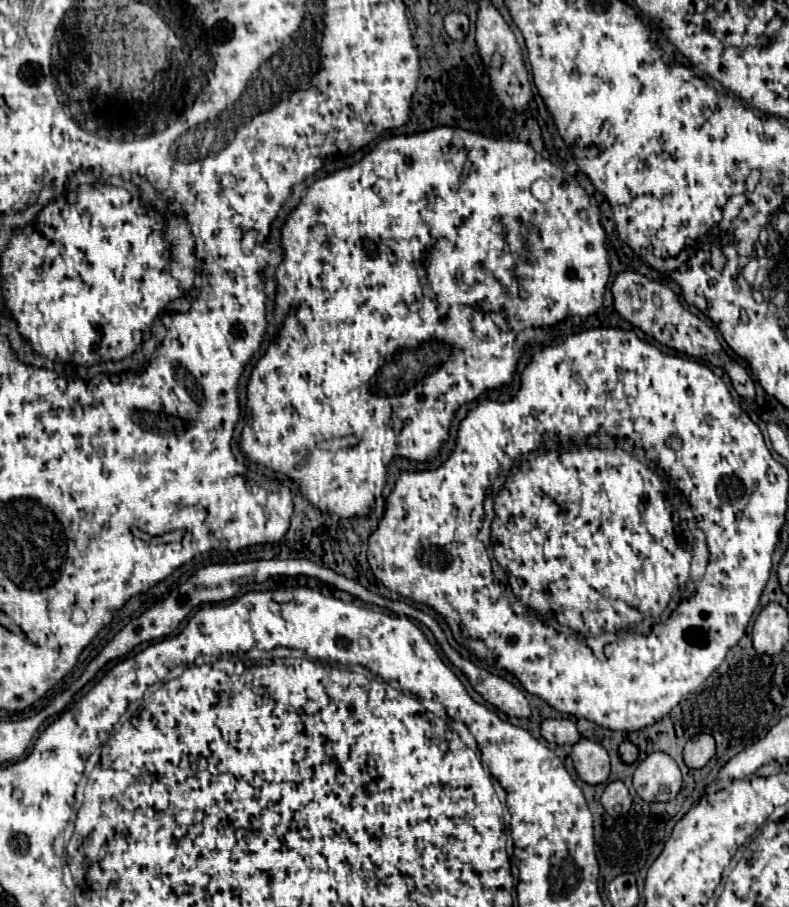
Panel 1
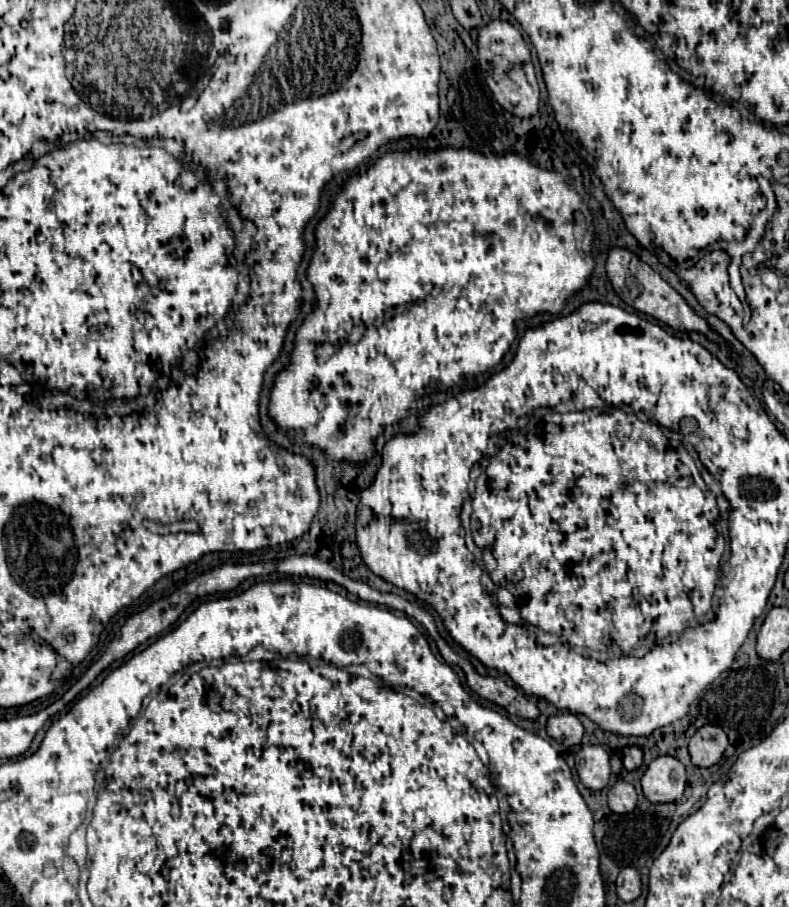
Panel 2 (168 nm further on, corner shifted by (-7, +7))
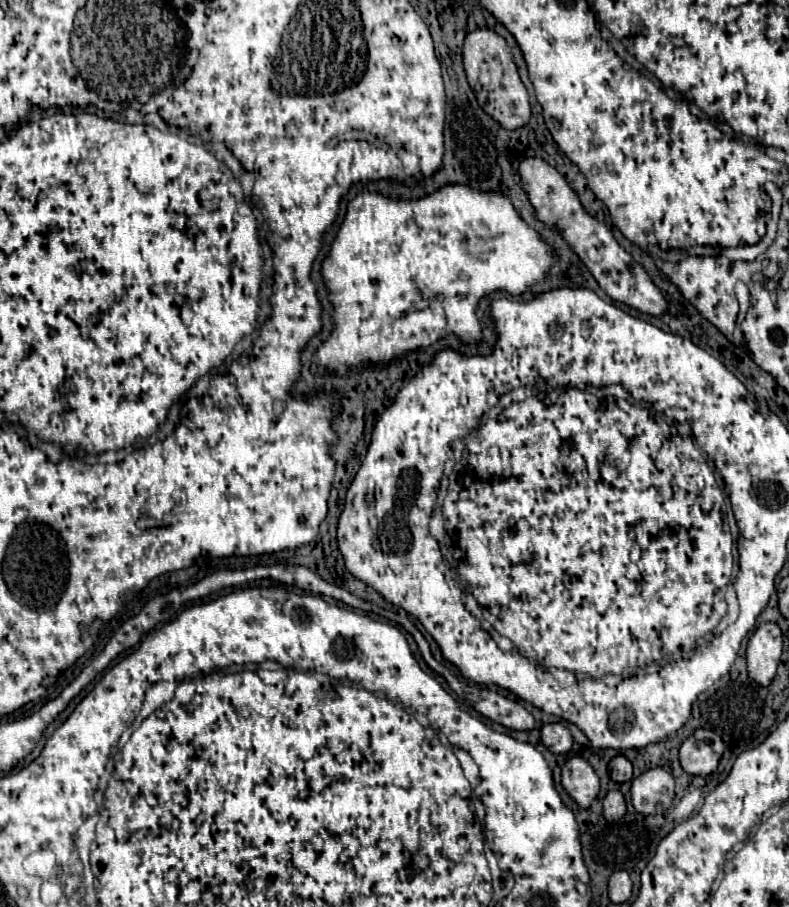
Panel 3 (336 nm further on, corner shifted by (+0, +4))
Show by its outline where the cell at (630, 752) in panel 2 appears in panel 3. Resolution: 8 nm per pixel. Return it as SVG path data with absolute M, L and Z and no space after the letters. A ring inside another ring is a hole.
M616 755L608 765L608 773L610 773L612 781L616 781L616 783L630 781L632 779L632 763L624 755Z

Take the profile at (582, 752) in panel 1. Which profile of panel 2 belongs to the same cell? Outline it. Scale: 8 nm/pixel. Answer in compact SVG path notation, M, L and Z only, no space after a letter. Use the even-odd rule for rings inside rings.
M581 746L581 750L575 754L575 768L579 774L579 780L589 790L603 790L609 784L611 766L609 766L609 754L601 746Z

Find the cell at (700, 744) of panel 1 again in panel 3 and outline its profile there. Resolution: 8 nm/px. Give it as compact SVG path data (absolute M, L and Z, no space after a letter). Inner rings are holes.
M696 729L680 747L682 769L690 775L710 775L724 753L724 741L710 729Z

